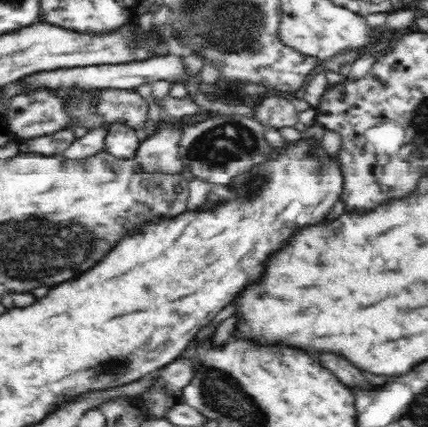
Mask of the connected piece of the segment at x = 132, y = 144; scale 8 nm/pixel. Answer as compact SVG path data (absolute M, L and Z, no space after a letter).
M122 120L108 125L104 135L104 149L120 159L133 159L134 151L138 149L140 139L136 130Z

